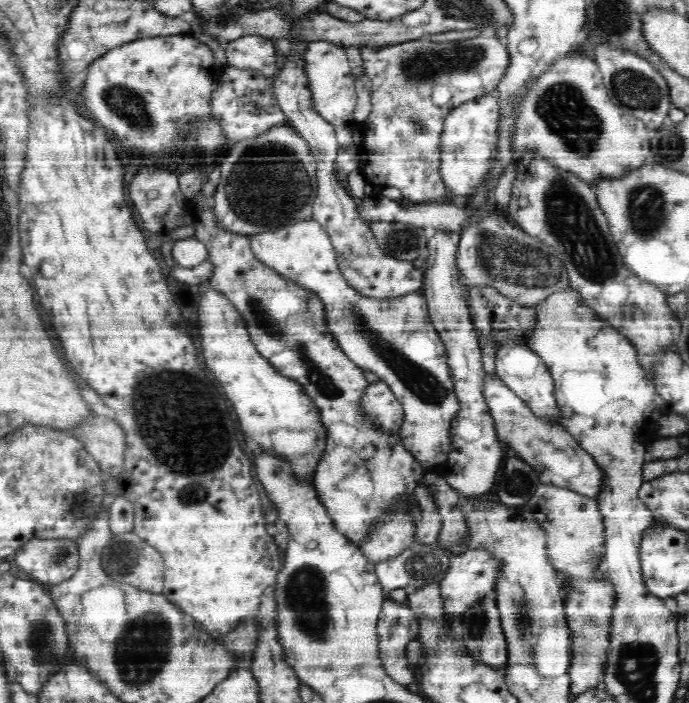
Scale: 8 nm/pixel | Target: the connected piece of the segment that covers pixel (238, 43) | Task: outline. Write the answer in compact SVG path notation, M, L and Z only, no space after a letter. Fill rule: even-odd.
M260 33L241 36L229 41L225 50L227 64L258 68L271 76L276 70L276 51L270 38Z

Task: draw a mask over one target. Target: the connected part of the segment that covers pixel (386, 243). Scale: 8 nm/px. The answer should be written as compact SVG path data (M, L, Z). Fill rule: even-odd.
M369 220L380 251L400 260L416 260L427 248L429 232L400 221Z

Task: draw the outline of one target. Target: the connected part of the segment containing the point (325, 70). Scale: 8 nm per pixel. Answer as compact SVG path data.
M311 41L306 60L316 111L336 129L346 124L354 124L352 112L357 99L356 78L350 73L346 49L326 41Z

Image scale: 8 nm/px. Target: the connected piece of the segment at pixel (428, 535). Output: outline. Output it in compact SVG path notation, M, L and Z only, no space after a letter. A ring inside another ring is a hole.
M423 486L416 488L416 497L420 499L420 505L423 508L423 515L415 524L411 534L411 541L413 544L434 544L437 542L438 536L441 532L440 515L435 511L427 490Z

